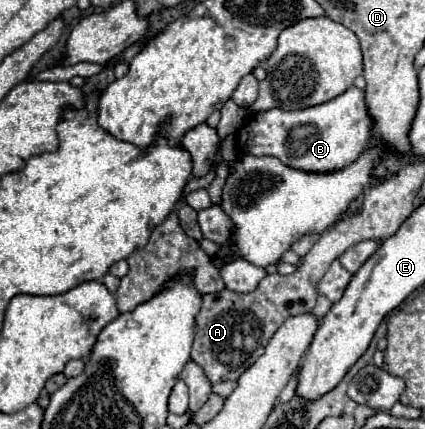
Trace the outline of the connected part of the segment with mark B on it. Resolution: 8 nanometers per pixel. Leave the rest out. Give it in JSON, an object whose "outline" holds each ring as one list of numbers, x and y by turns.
{"outline":[[350,87,346,93,314,107,282,111,278,107,260,111,240,131,240,151,254,157,276,157,292,169,306,173,334,173,354,163,370,143,372,119,366,113,364,91]]}

